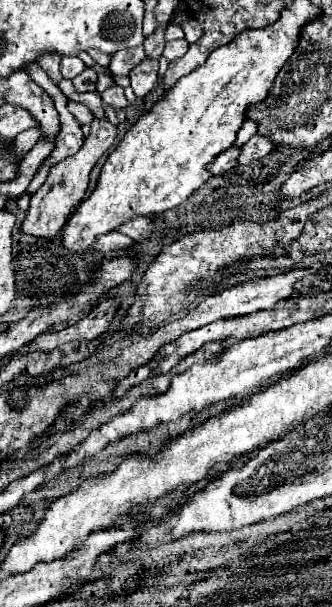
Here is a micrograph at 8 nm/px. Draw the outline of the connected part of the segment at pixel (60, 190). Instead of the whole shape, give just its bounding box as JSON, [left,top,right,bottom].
[22,119,116,239]

